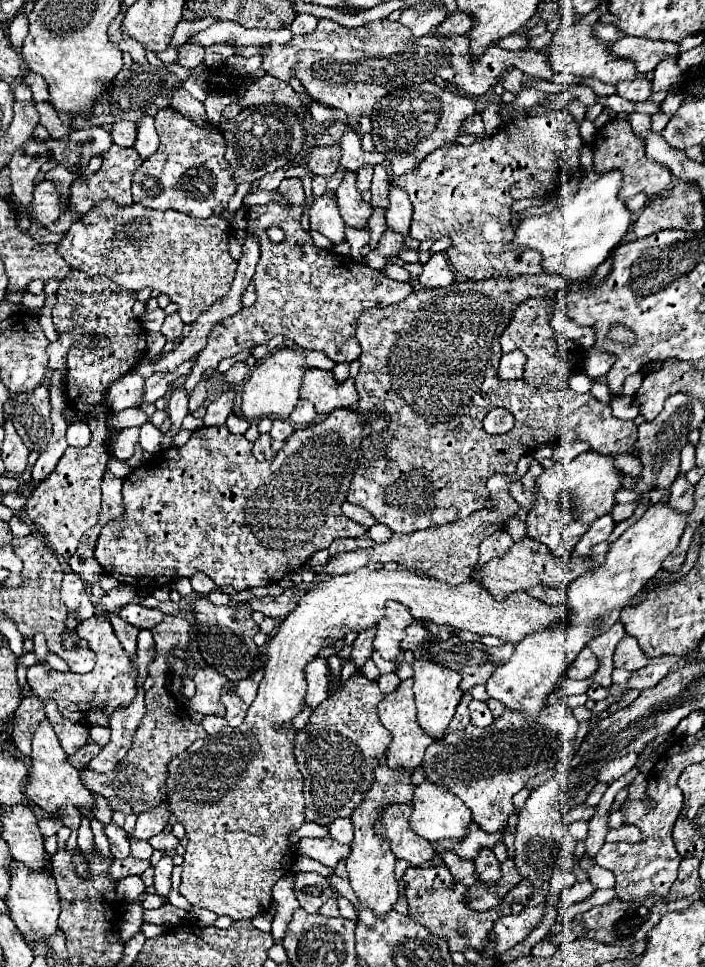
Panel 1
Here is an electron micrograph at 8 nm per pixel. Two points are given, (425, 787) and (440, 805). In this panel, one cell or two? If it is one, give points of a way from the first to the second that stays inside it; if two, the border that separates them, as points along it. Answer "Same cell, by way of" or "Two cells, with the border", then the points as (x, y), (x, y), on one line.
Same cell, by way of (432, 797)

